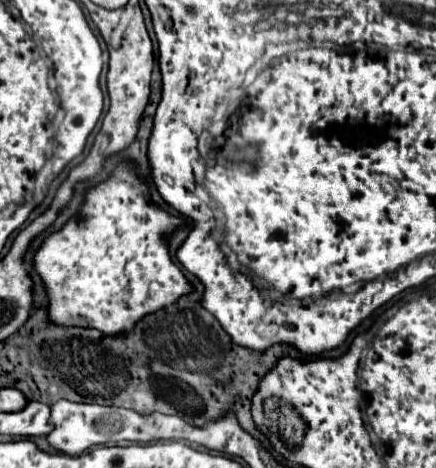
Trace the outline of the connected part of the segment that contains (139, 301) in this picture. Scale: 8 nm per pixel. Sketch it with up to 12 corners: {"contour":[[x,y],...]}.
{"contour":[[132,167],[34,265],[54,323],[118,335],[190,291]]}

